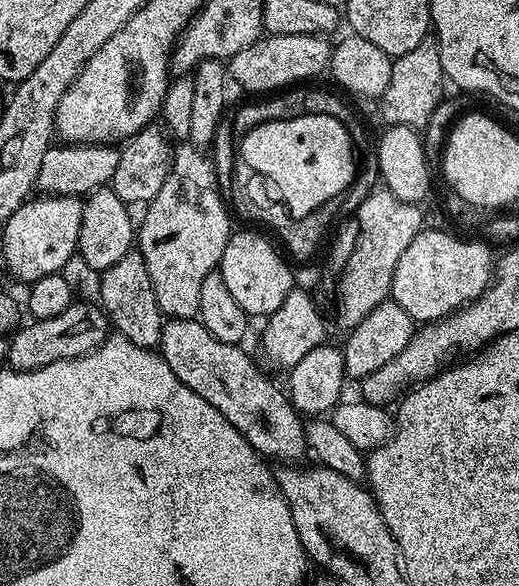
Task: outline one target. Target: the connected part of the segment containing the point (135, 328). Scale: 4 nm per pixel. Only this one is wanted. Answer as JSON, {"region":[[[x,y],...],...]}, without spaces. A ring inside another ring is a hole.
{"region":[[[134,249],[127,252],[115,265],[101,274],[101,298],[99,306],[105,312],[112,330],[127,337],[140,347],[156,348],[161,341],[163,316],[155,301],[155,289],[151,289],[151,277],[147,277],[147,265],[141,252]]]}

